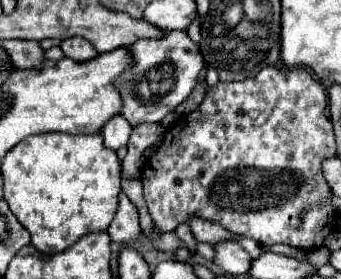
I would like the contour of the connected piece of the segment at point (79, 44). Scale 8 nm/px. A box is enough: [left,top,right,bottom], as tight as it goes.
[60,38,98,62]

